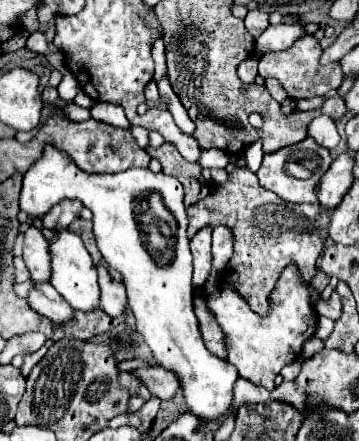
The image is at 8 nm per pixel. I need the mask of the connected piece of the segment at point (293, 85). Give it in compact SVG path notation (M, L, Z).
M313 35L303 37L303 41L297 41L291 49L283 53L265 53L259 61L259 75L261 77L275 77L287 91L291 99L303 99L303 97L317 97L317 95L327 95L331 91L337 91L341 81L343 81L343 71L341 63L321 63L321 53L323 47Z

